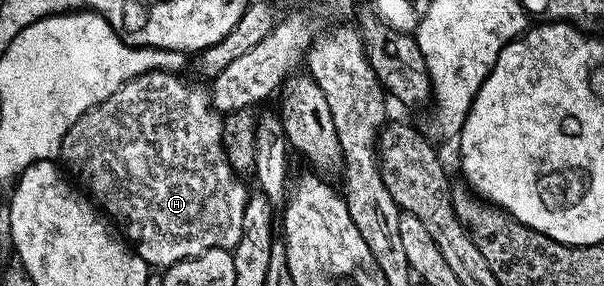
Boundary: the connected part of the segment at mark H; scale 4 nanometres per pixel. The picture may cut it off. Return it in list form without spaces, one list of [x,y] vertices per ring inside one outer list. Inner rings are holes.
[[[147,72],[141,76],[135,76],[114,94],[110,94],[110,98],[106,98],[106,102],[94,106],[86,114],[82,114],[82,118],[78,118],[78,122],[74,122],[74,126],[70,126],[60,147],[60,156],[65,164],[63,167],[73,177],[76,175],[82,183],[88,184],[87,195],[101,209],[105,208],[103,211],[115,221],[119,231],[126,237],[127,243],[148,265],[156,267],[157,264],[157,269],[160,270],[167,268],[170,264],[176,264],[180,260],[189,260],[192,256],[200,256],[212,248],[235,249],[236,243],[240,241],[244,233],[244,211],[250,195],[249,189],[246,190],[239,184],[241,181],[232,171],[230,162],[227,161],[227,155],[223,148],[224,116],[213,108],[213,97],[210,95],[209,89],[205,85],[203,88],[200,84],[191,84],[182,77],[183,75],[174,72]]]

